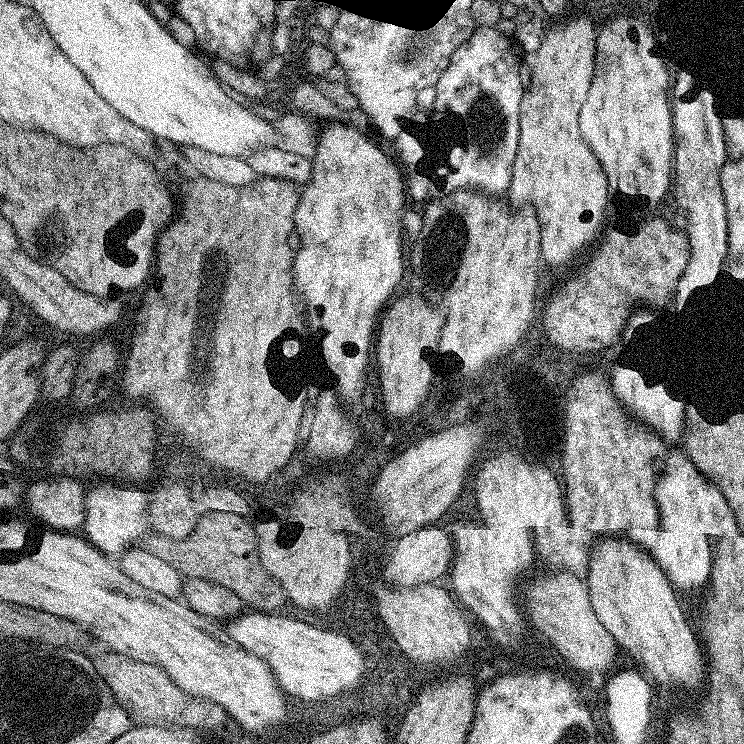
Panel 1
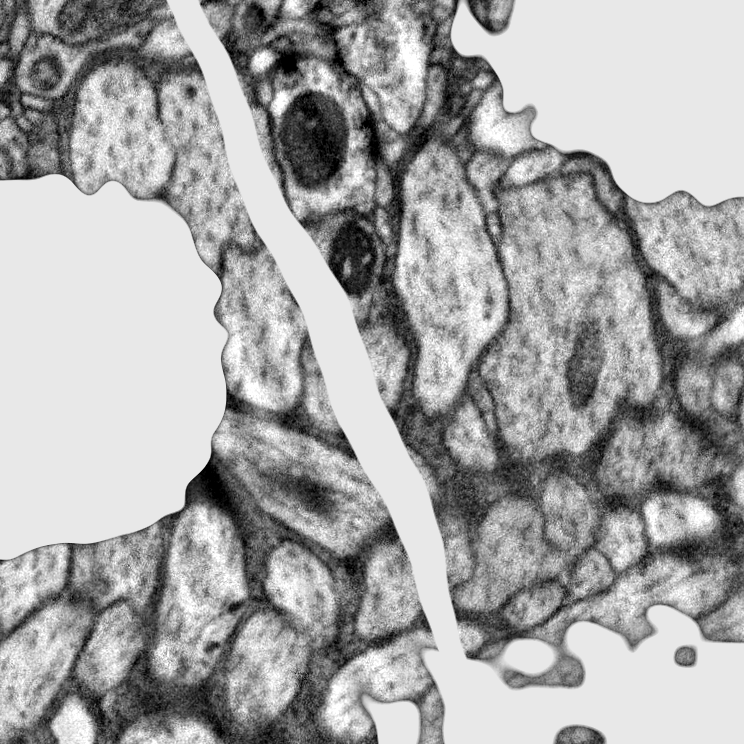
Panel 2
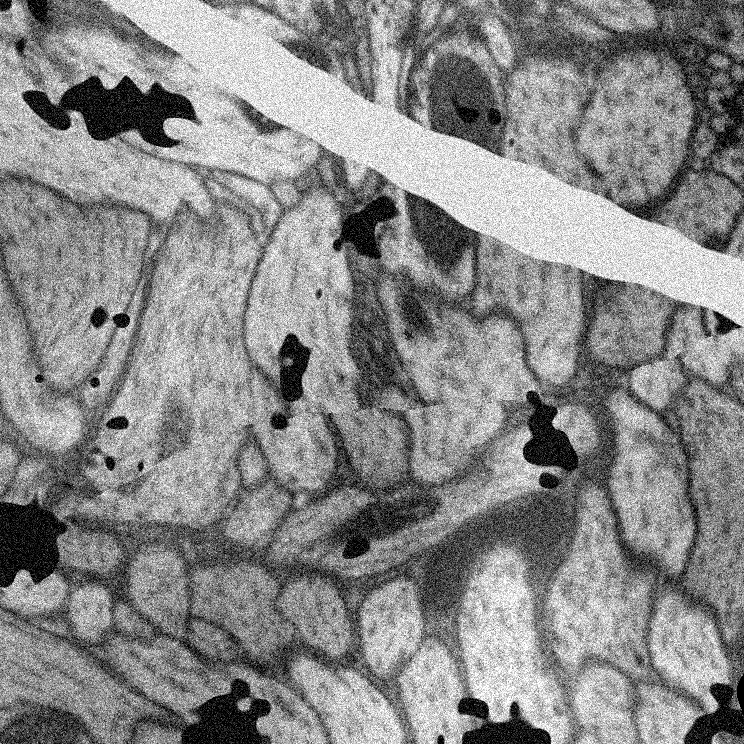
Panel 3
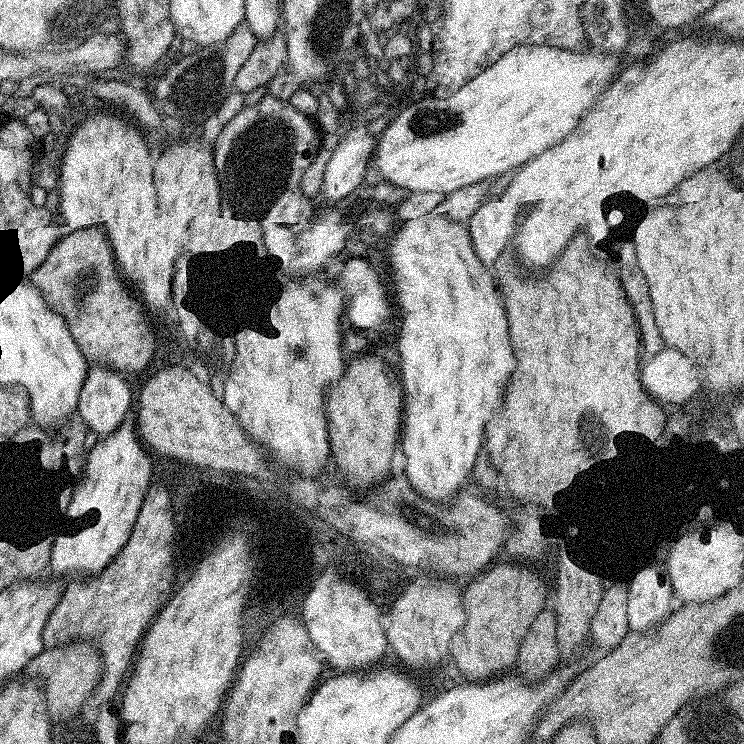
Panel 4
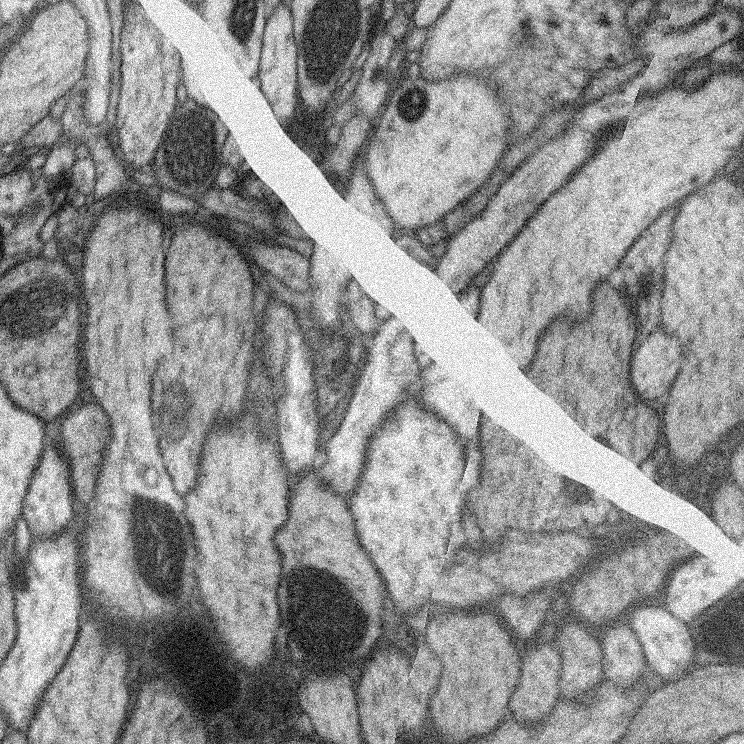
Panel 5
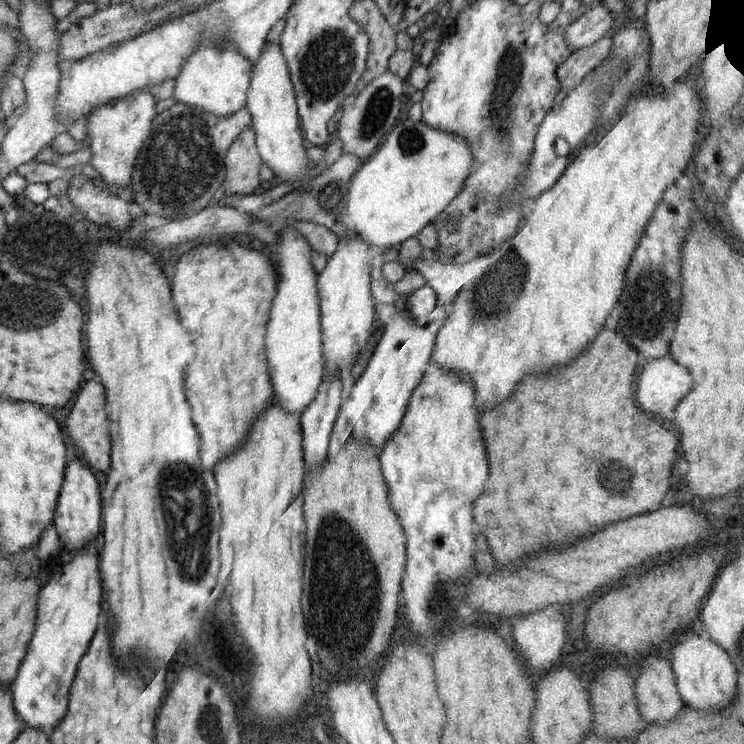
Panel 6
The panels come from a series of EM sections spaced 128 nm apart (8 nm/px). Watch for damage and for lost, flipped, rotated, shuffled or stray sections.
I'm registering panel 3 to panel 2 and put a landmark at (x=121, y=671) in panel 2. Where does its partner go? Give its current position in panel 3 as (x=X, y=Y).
(x=571, y=707)

